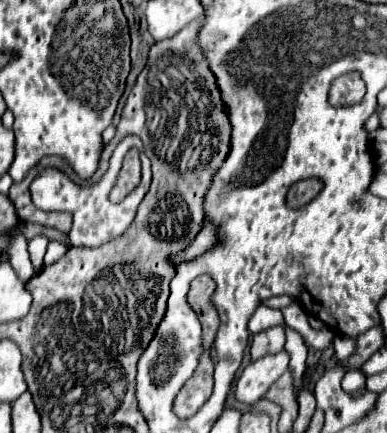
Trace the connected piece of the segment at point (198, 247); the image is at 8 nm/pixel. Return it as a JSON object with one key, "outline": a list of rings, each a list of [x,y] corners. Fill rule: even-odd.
{"outline":[[[204,223],[204,229],[194,237],[192,245],[188,245],[188,249],[182,249],[180,253],[176,253],[176,257],[172,257],[172,265],[178,265],[180,261],[188,261],[188,259],[194,259],[194,257],[202,255],[214,243],[216,243],[216,233],[214,233],[210,223],[208,225]]]}

